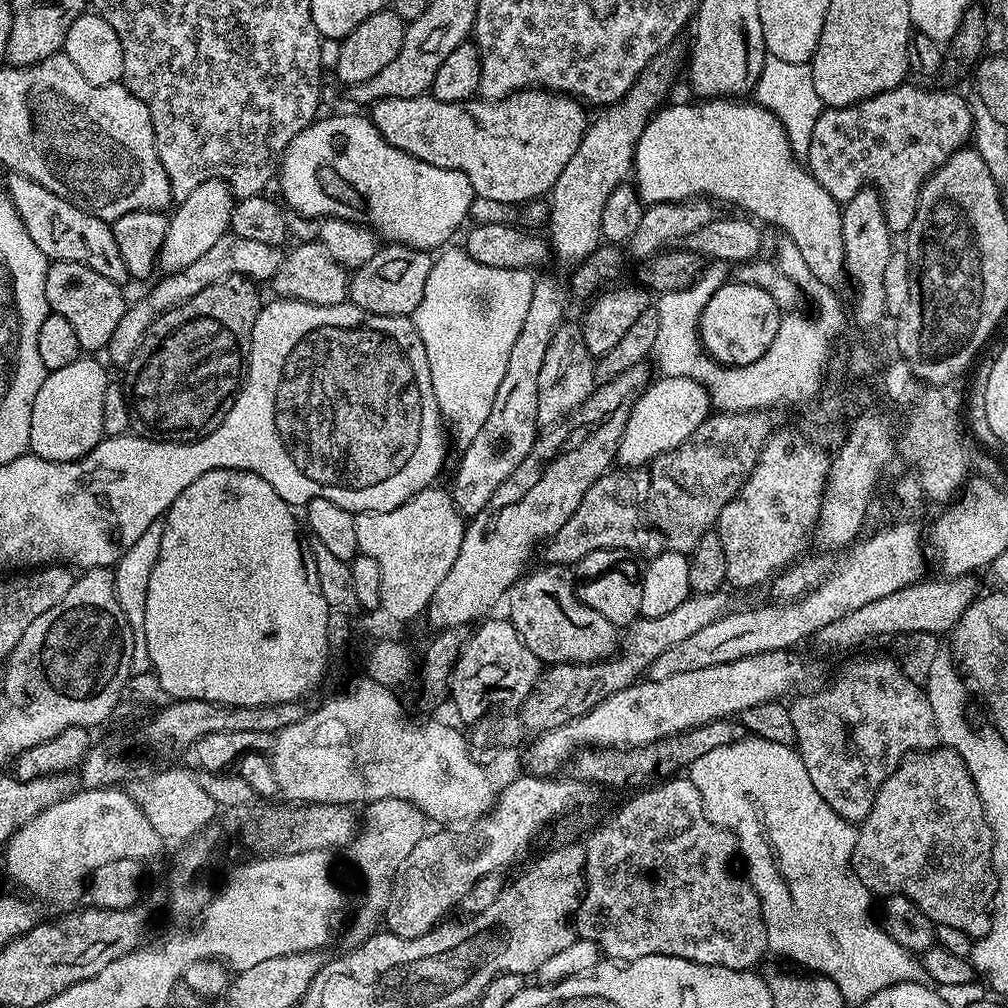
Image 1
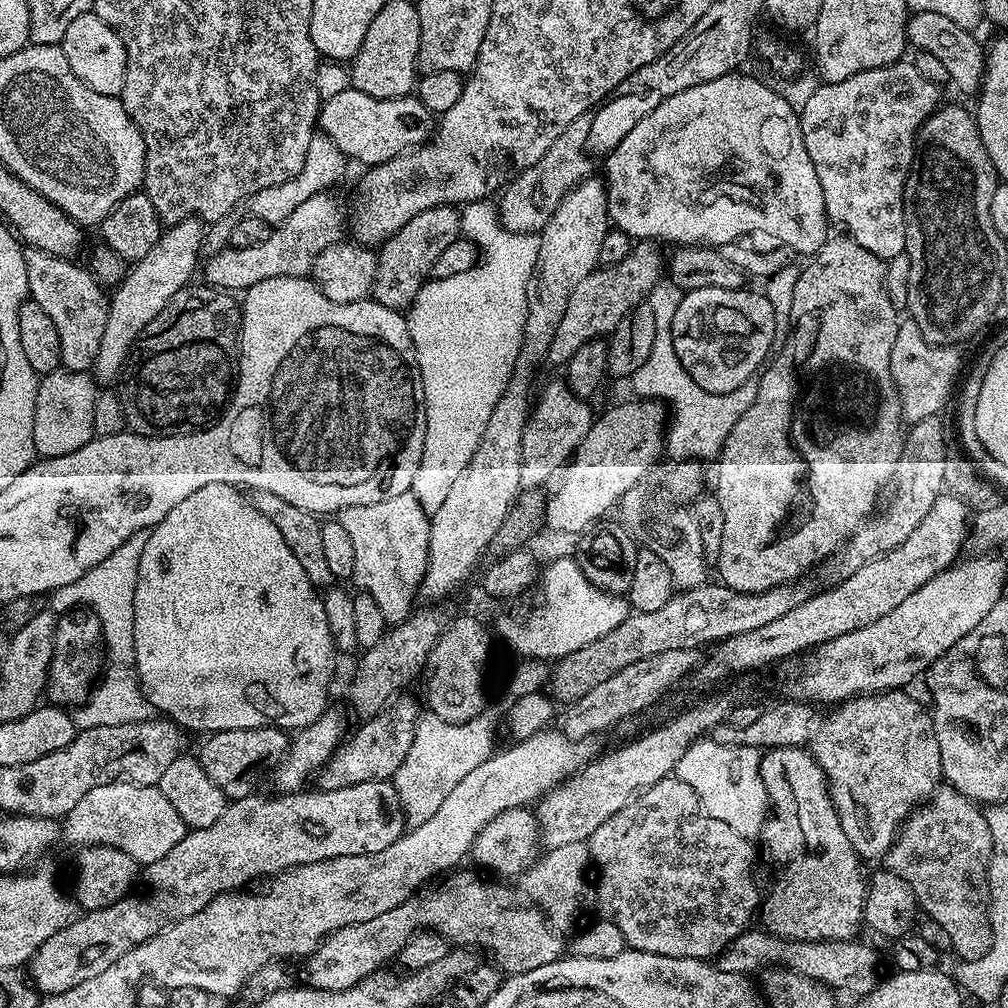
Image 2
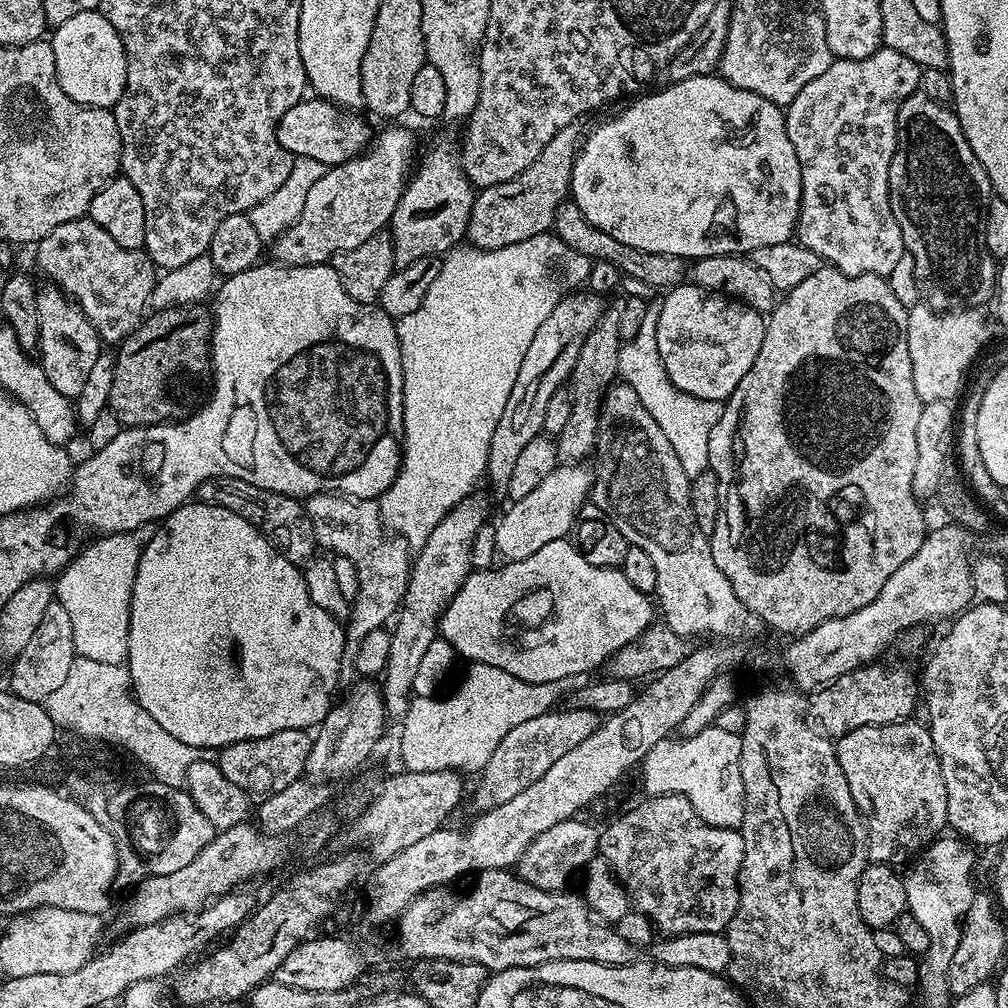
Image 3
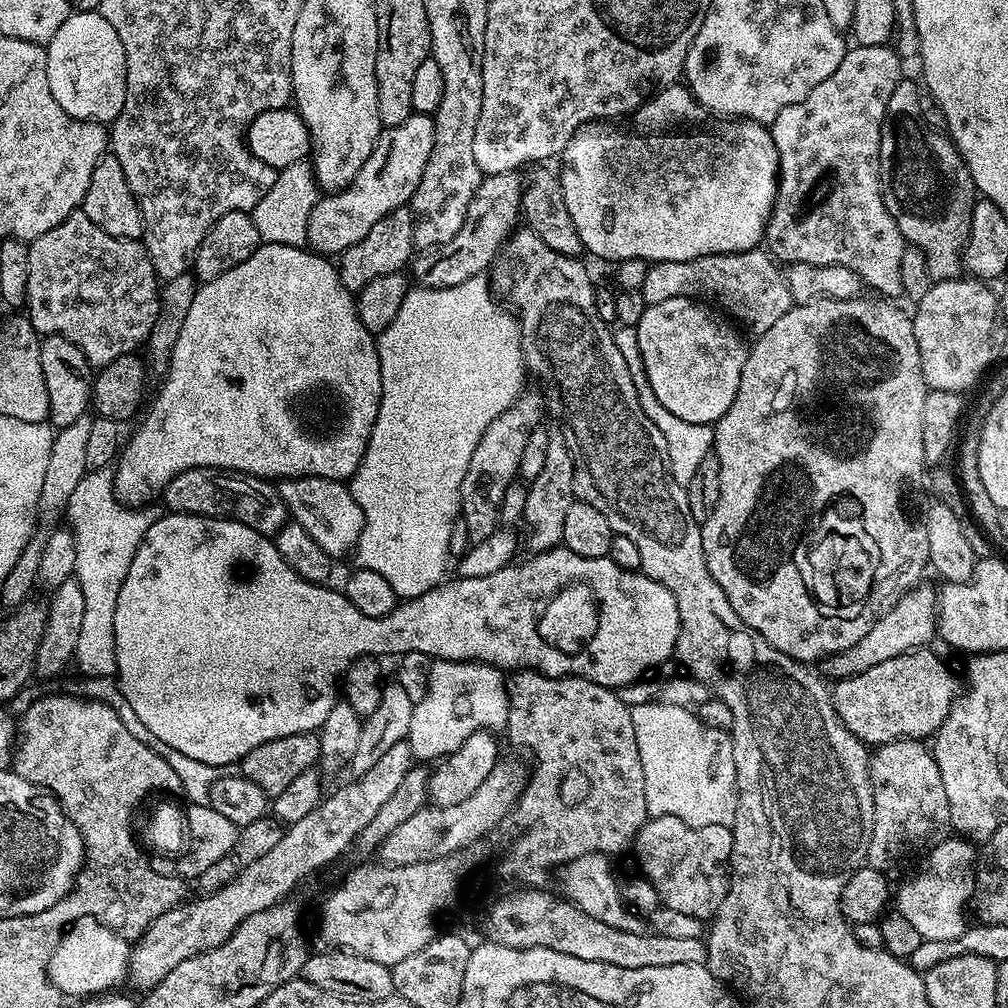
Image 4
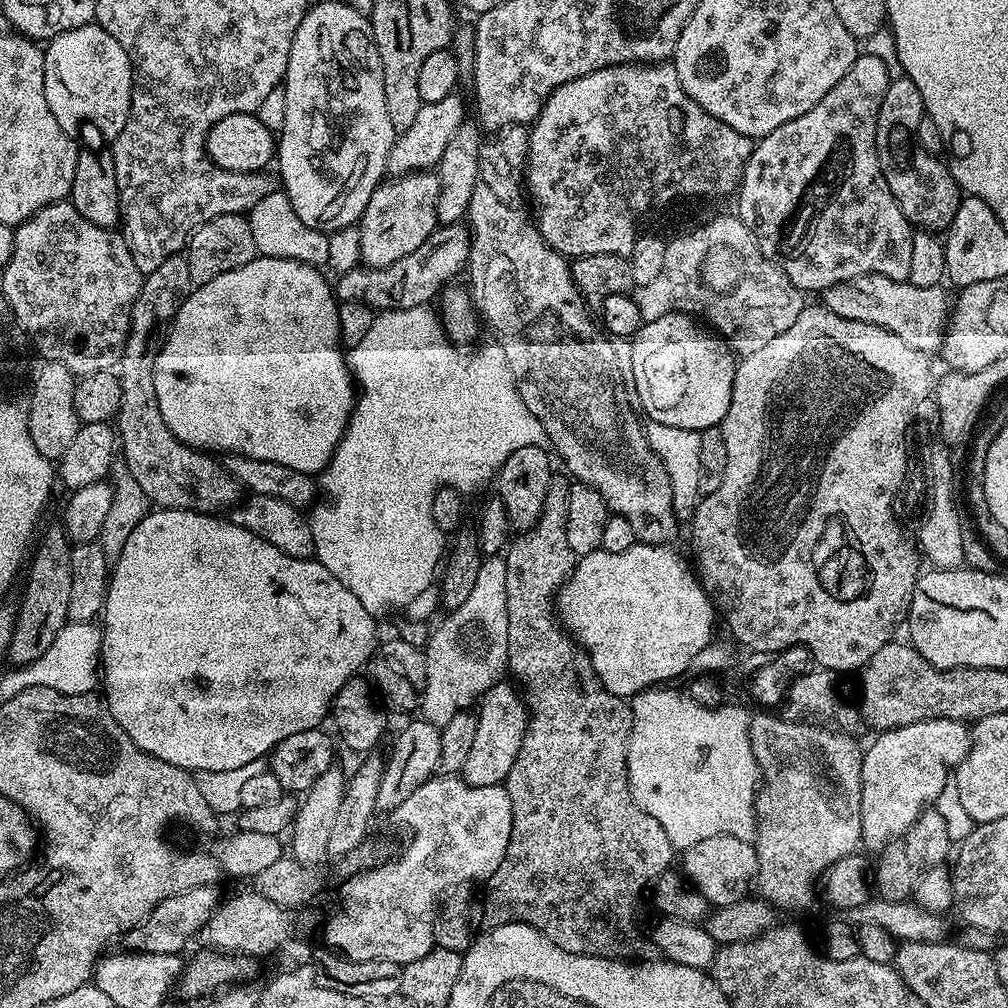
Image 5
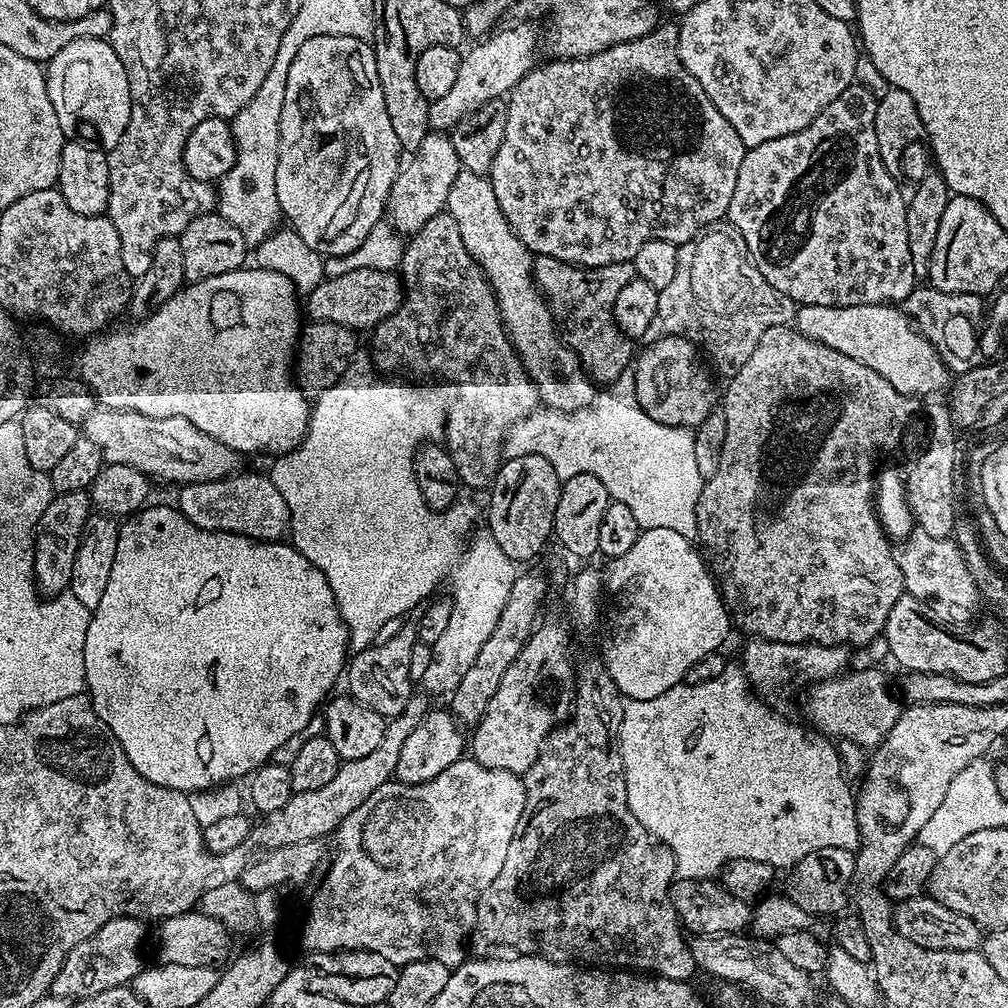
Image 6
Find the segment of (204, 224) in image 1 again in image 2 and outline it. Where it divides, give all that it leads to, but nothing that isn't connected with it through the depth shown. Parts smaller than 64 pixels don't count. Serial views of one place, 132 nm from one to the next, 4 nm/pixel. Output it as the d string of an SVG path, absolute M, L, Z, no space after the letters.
M195 218L167 225L161 231L158 242L152 247L150 254L135 261L127 269L124 279L115 285L108 302L106 331L102 333L96 361L90 369L97 385L112 386L117 383L128 354L142 330L160 313L162 306L166 306L166 302L170 302L170 298L178 294L178 290L189 287L188 279L191 278L195 266L197 269L202 256L205 231L205 225Z

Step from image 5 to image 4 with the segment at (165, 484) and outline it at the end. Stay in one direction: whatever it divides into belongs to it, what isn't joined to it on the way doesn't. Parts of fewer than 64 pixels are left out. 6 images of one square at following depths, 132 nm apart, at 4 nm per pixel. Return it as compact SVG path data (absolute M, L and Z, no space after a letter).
M194 468L186 469L178 474L164 488L162 503L169 513L184 512L188 516L218 516L225 520L237 520L254 530L258 530L263 536L275 537L283 524L289 523L288 507L282 502L279 487L275 483L267 484L267 479L250 476L242 472L221 470L219 468Z

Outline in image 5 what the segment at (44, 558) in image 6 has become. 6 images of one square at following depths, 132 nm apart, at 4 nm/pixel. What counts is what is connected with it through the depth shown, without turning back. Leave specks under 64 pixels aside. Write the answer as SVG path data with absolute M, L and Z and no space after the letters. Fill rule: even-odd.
M59 523L52 524L48 533L35 545L36 557L26 568L28 585L24 588L24 601L18 607L16 629L12 635L9 648L9 661L16 666L33 664L53 645L54 638L58 638L64 625L69 623L70 610L70 558L73 545ZM29 567L29 568L28 568Z

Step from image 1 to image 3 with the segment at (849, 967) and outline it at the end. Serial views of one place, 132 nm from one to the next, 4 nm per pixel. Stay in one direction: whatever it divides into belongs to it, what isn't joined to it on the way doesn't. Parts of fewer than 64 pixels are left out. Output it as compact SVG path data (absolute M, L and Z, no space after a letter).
M714 726L693 736L658 742L642 761L645 793L661 796L676 792L685 796L693 810L708 824L739 829L744 817L741 754L740 734L730 734Z

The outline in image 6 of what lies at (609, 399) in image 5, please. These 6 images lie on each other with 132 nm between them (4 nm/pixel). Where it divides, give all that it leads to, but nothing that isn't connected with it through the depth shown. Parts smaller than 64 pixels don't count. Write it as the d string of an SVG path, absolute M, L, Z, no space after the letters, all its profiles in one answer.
M461 170L454 178L454 186L450 186L446 210L452 215L454 222L458 222L458 234L462 234L462 246L470 254L470 258L478 262L478 266L484 272L485 280L494 290L500 320L504 323L504 333L514 346L516 357L522 362L529 380L538 390L540 404L555 408L557 412L573 412L590 406L598 395L597 385L582 367L579 356L558 335L558 325L552 319L552 311L548 309L544 293L537 288L536 281L532 279L534 253L520 241L518 234L514 234L510 222L506 222L506 214L502 214L502 206L498 206L498 198L494 198L493 181L488 176Z

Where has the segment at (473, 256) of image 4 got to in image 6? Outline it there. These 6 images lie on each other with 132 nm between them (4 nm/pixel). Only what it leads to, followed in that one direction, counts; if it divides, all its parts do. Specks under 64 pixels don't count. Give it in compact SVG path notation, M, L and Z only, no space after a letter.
M350 270L341 276L329 275L321 284L314 286L312 292L307 293L306 316L312 322L334 322L353 330L371 330L398 310L405 295L406 289L396 272Z

